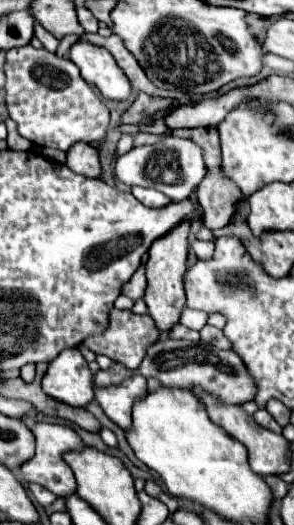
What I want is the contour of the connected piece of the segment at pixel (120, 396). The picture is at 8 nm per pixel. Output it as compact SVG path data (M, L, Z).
M134 374L120 384L94 386L94 400L100 404L100 408L112 422L116 422L120 428L128 430L132 424L132 420L130 420L132 404L144 392L146 392L146 378L140 374Z

